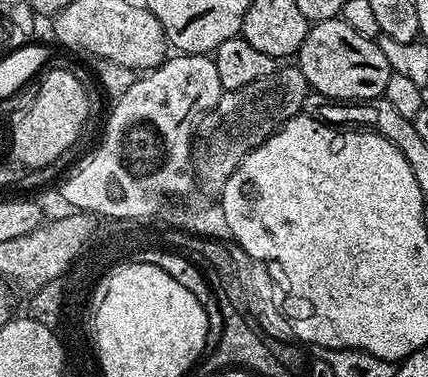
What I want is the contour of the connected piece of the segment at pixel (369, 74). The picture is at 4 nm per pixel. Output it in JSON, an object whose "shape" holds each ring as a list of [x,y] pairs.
{"shape":[[[339,16],[316,22],[308,29],[297,55],[297,65],[314,93],[344,104],[378,99],[391,75],[391,65],[378,41],[361,36],[361,32],[349,28]]]}

